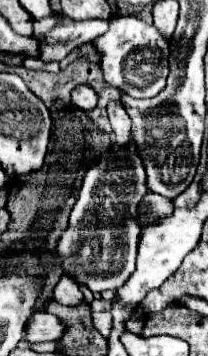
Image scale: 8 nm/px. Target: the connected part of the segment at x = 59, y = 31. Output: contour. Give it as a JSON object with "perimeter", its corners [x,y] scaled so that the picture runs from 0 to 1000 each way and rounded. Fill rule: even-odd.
{"perimeter":[[[476,51],[399,56],[399,62],[313,56],[303,67],[264,73],[245,90],[226,90],[188,112],[197,169],[293,174],[332,146],[351,146],[380,129],[447,118],[457,107],[505,96],[514,79],[524,79],[524,56],[476,56]]]}

